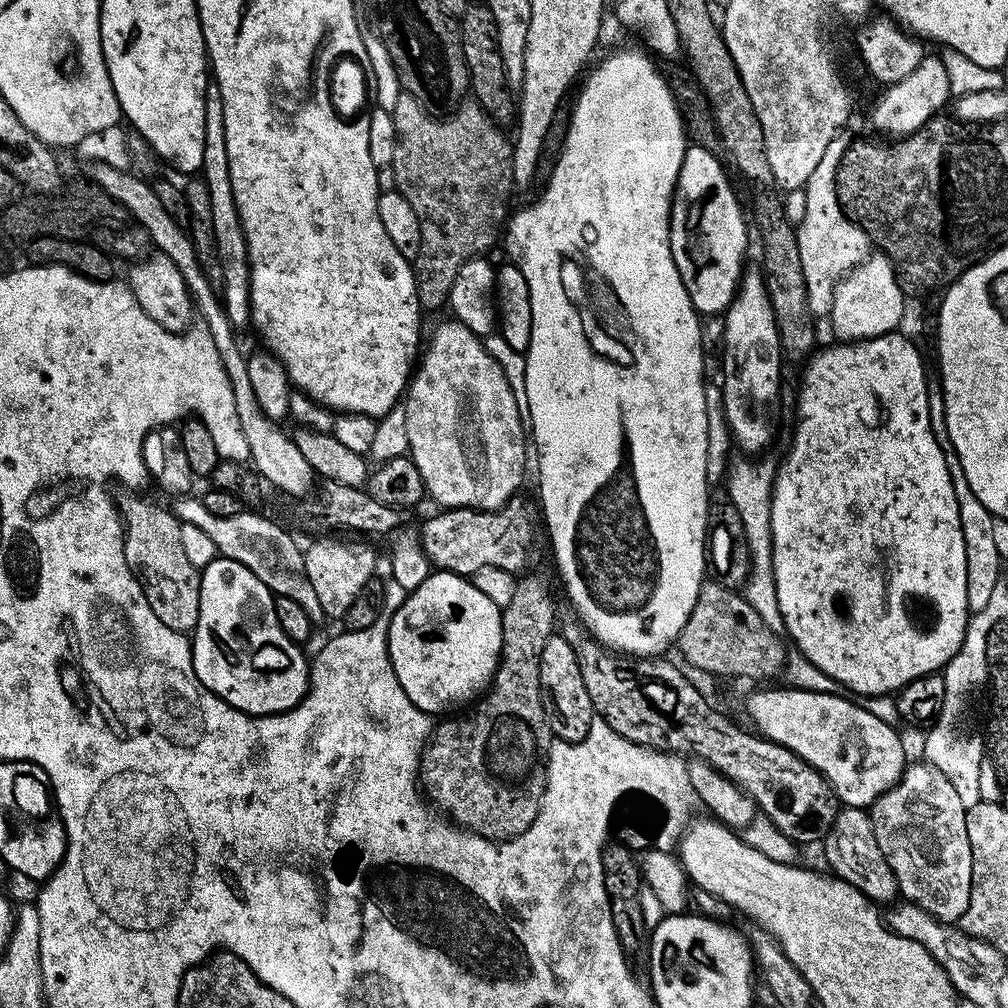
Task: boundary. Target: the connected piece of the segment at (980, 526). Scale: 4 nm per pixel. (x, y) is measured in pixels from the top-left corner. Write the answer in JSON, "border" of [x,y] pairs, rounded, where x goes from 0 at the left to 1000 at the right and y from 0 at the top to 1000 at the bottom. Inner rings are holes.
{"border":[[[932,372],[921,374],[921,402],[923,403],[923,423],[927,427],[927,435],[931,442],[937,447],[938,462],[942,466],[942,478],[946,480],[946,490],[950,496],[950,514],[954,534],[958,538],[958,597],[961,608],[967,608],[981,598],[986,583],[994,577],[992,560],[994,554],[990,550],[990,541],[986,538],[986,513],[970,498],[966,486],[962,486],[962,478],[958,478],[958,466],[954,466],[954,458],[950,454],[950,446],[942,438],[942,431],[938,427],[937,414],[937,384]]]}

